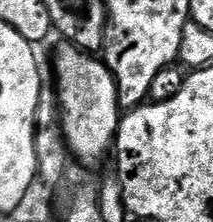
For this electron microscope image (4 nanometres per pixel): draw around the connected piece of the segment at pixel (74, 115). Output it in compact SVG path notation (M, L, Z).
M63 42L62 48L54 55L54 75L58 78L56 102L60 108L60 121L63 138L74 157L83 165L98 163L106 154L111 154L118 134L120 108L118 105L118 85L114 75L106 68L105 62L93 54L81 51L72 43Z

